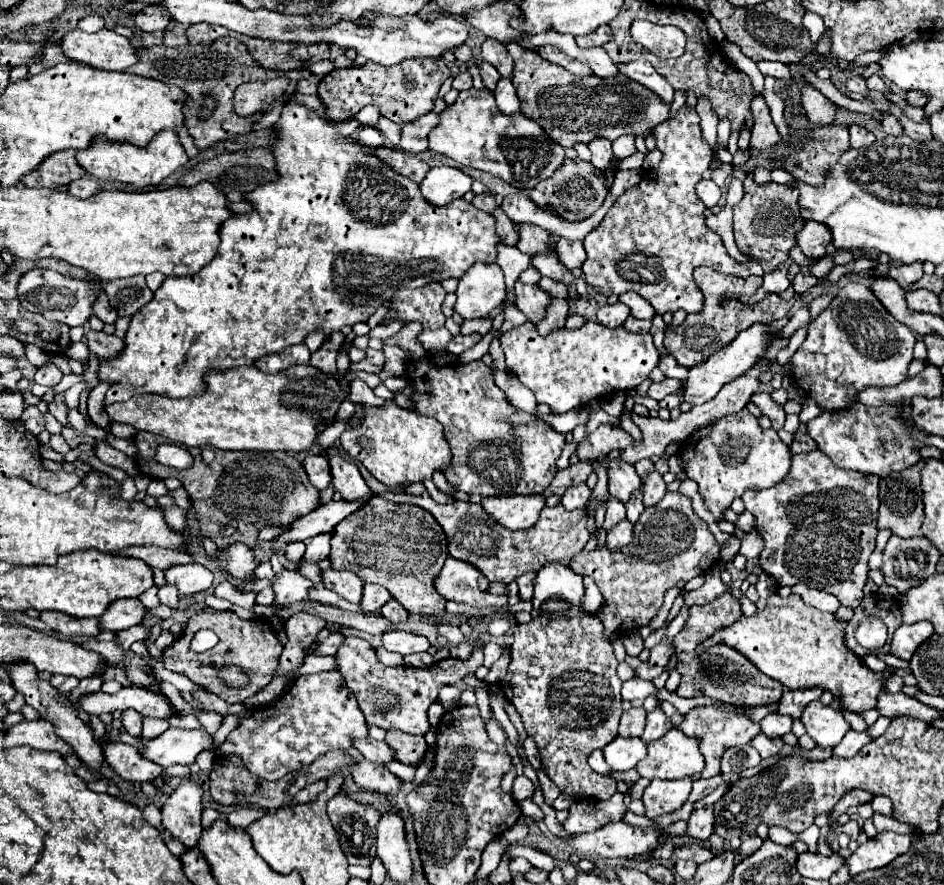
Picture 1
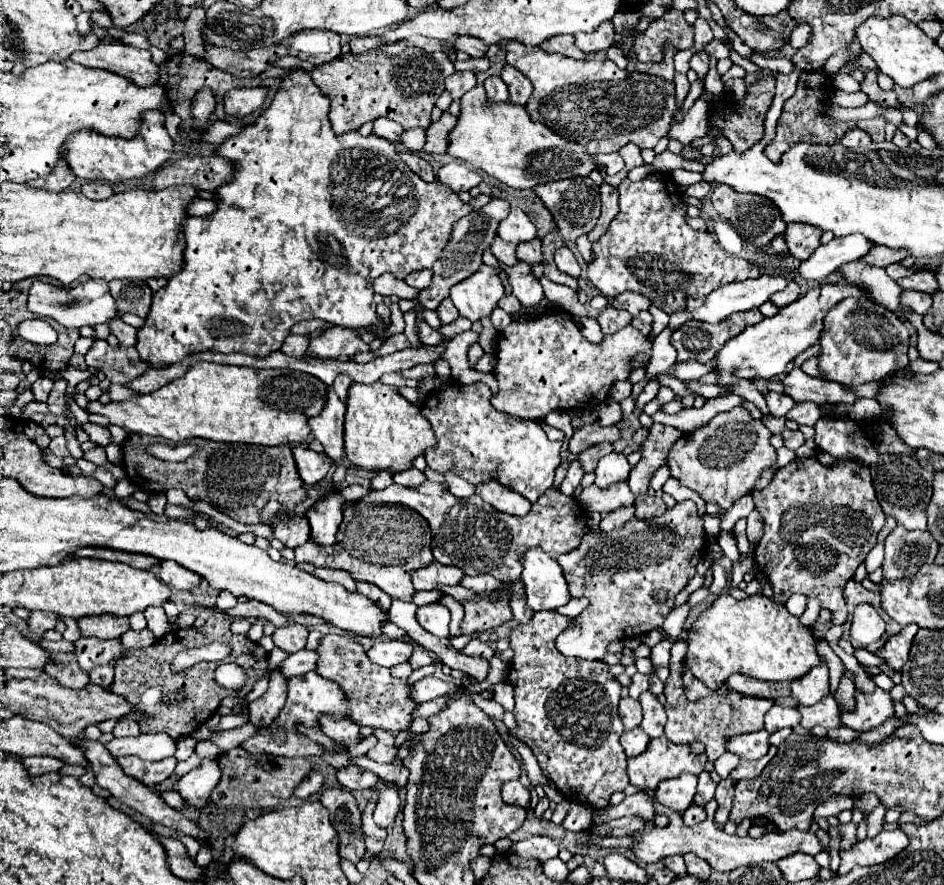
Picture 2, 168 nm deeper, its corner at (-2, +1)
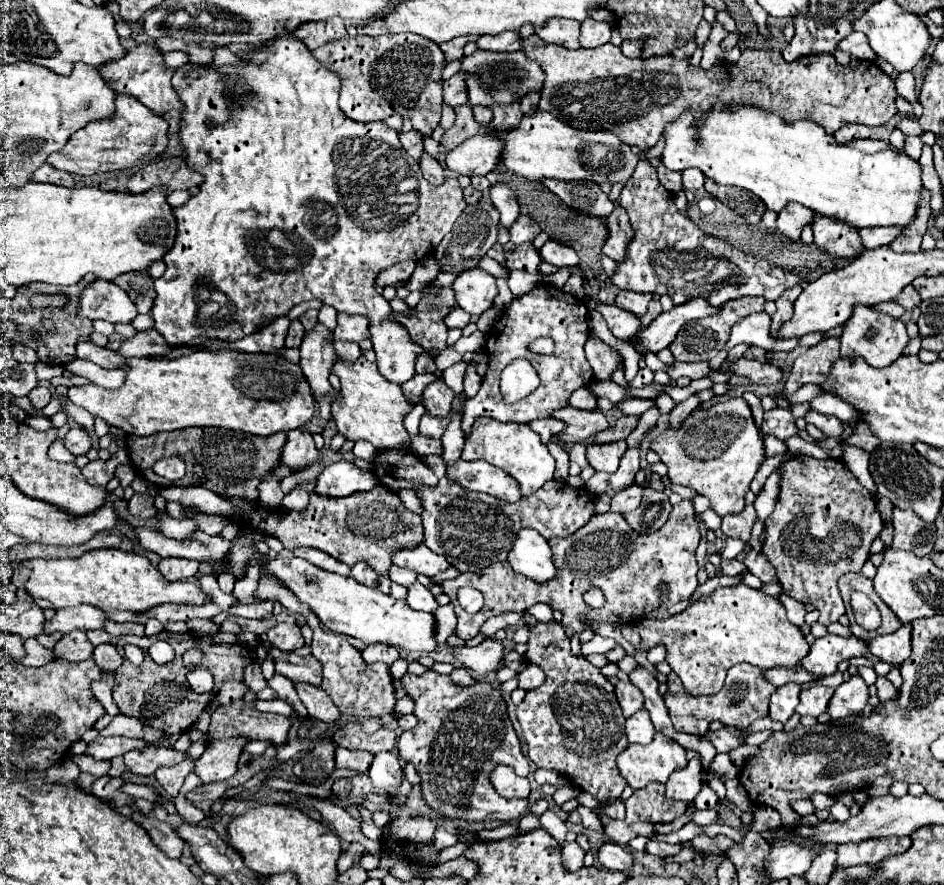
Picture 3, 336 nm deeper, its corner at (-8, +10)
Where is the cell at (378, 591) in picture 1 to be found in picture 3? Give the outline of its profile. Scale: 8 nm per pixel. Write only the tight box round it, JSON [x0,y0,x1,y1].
[351,562,391,594]

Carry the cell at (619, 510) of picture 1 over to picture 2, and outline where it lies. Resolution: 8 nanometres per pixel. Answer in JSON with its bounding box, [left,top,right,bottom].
[577,483,635,515]

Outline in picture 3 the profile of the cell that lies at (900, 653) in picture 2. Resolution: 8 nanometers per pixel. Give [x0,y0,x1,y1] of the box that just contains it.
[869,624,911,666]

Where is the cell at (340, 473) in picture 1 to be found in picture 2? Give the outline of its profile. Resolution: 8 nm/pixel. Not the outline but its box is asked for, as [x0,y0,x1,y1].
[309,387,345,465]

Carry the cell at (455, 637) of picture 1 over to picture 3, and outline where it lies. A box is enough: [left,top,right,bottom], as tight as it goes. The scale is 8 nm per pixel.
[407,582,439,614]

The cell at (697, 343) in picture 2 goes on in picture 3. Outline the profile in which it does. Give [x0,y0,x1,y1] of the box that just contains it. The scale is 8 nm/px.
[669,296,765,362]

